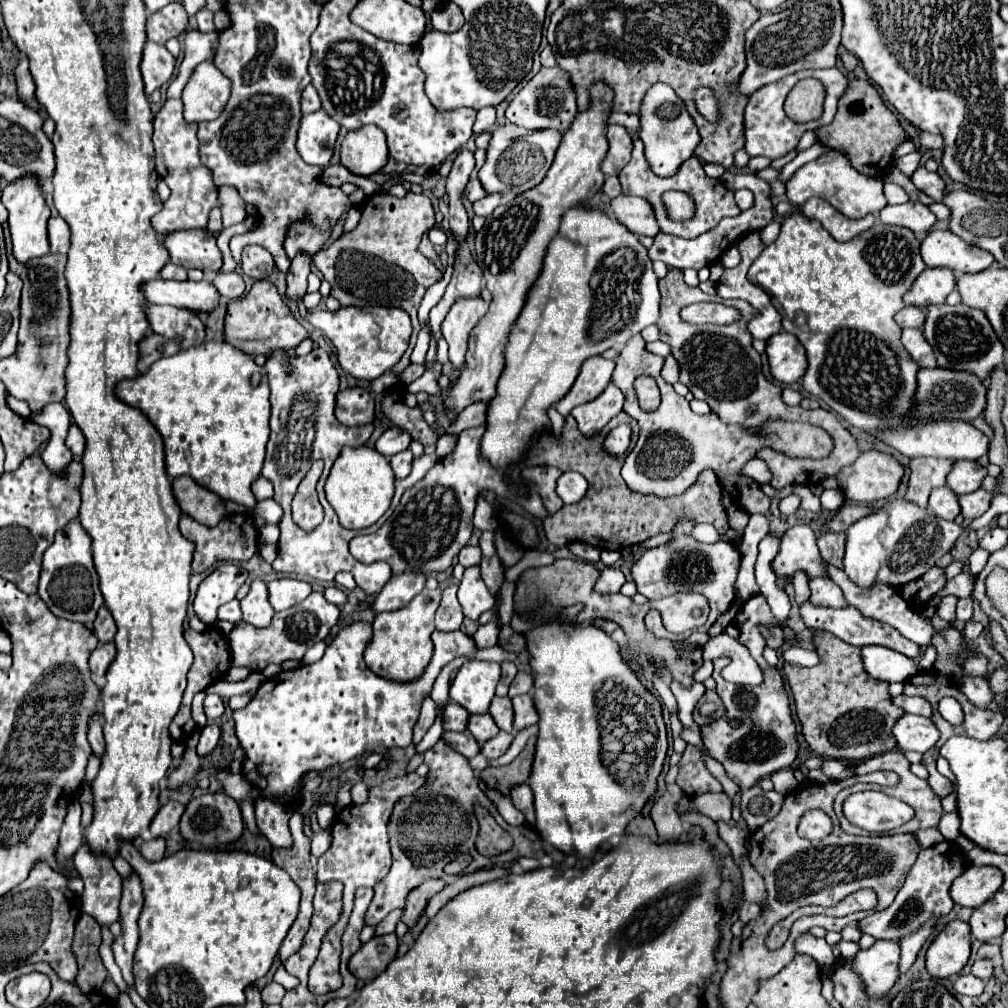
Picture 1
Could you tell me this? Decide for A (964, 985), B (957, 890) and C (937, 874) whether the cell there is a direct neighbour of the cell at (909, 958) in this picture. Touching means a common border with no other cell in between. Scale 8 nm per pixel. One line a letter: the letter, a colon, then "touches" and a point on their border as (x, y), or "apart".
A: apart
B: apart
C: touches (917, 929)

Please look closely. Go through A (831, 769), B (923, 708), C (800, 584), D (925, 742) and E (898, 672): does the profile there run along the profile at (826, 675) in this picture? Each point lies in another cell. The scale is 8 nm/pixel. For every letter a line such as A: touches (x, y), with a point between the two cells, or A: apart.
A: touches (836, 758)
B: touches (896, 705)
C: apart
D: touches (892, 729)
E: touches (868, 672)

